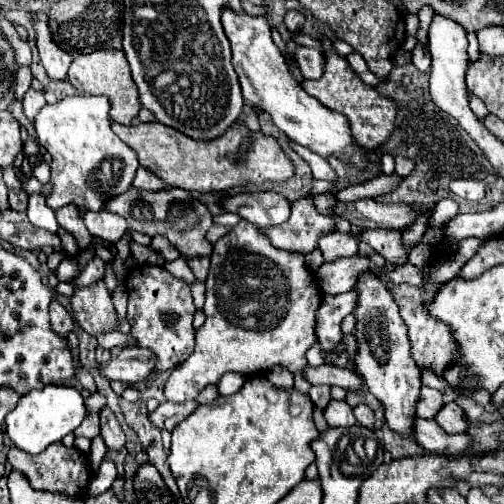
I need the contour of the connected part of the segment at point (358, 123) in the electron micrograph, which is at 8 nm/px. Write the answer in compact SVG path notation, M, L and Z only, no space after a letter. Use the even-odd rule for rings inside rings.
M323 40L323 48L325 48L323 54L327 60L323 78L313 80L313 82L305 80L305 82L301 82L301 86L309 96L317 98L323 106L343 114L350 124L355 141L365 149L373 150L377 144L387 140L387 136L391 134L391 124L395 120L395 106L387 98L379 96L371 86L365 86L357 78L357 74L349 68L347 60L343 56L335 54L335 50L331 48L331 42Z

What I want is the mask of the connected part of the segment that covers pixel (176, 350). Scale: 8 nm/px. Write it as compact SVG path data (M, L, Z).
M135 266L127 274L127 320L131 324L131 334L137 338L139 346L149 348L157 356L155 372L171 370L183 364L195 348L195 330L193 330L193 314L195 304L191 298L189 284L171 276L161 266Z

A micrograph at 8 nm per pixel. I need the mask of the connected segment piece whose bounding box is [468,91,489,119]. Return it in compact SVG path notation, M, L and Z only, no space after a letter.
M468 91L468 97L469 97L469 106L478 119L484 118L489 114L489 111L487 110L484 102L481 99L476 97L470 91Z

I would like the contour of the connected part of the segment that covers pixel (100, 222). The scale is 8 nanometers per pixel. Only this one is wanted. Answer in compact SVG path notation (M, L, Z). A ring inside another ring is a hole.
M85 212L83 222L87 226L87 230L91 232L91 236L107 240L107 242L117 242L125 230L127 230L127 222L123 220L123 216L119 214L111 214L111 212Z

